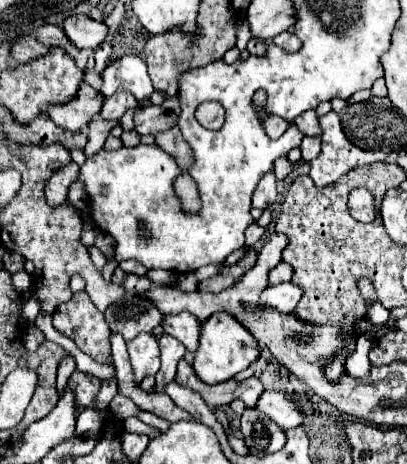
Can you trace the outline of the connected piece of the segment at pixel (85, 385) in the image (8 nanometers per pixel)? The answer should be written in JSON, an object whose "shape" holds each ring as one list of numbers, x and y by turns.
{"shape":[[75,370,71,374,73,384,77,384,77,406,83,410,83,408,95,408,95,398,97,398,97,392,101,390,101,380,91,376,91,374,85,374,85,372,79,372]]}

